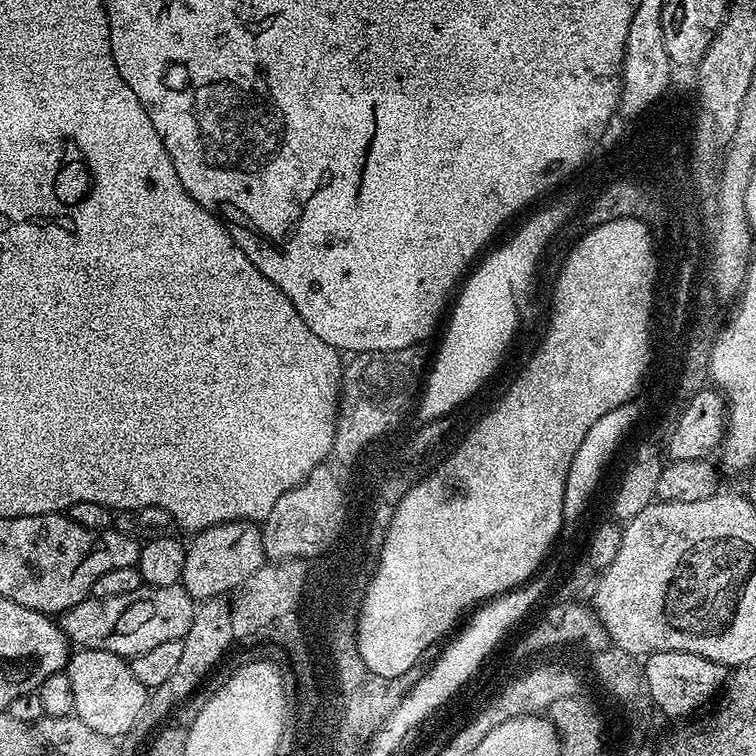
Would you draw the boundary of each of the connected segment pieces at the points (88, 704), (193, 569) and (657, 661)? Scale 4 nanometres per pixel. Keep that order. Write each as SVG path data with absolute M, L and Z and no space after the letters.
M80 648L69 655L66 671L74 686L74 712L82 722L100 734L124 738L131 733L150 692L134 678L128 660L106 650Z
M231 520L203 528L187 541L180 583L193 600L203 602L215 596L227 597L263 566L266 557L260 530L261 525L251 520Z
M653 652L645 660L642 669L647 695L651 703L668 716L688 716L698 711L712 695L713 699L721 691L726 680L726 672L721 665L698 654Z

